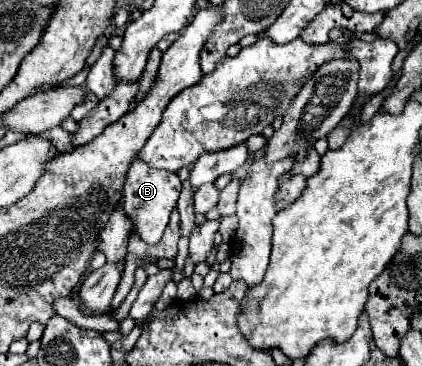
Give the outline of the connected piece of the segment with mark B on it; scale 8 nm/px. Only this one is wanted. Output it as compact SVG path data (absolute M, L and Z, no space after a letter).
M135 159L129 167L127 181L123 185L123 201L121 207L129 221L133 223L135 235L139 235L147 245L157 245L163 237L163 231L169 223L169 213L175 209L181 193L181 179L171 171L159 171L147 167L141 159Z

